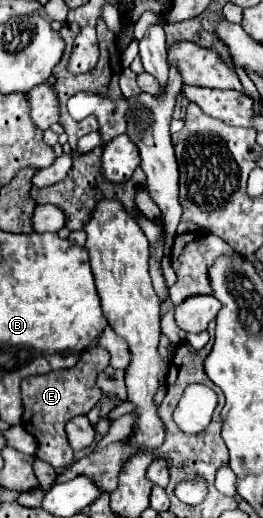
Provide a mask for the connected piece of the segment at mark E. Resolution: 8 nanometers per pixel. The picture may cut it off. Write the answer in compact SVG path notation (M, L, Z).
M92 345L80 355L74 367L50 371L44 375L32 375L22 381L22 401L24 401L22 427L38 441L36 455L46 463L50 463L54 469L64 469L74 461L74 451L66 439L64 425L74 415L86 415L94 407L94 403L102 393L96 383L96 377L106 365L108 365L108 353Z

